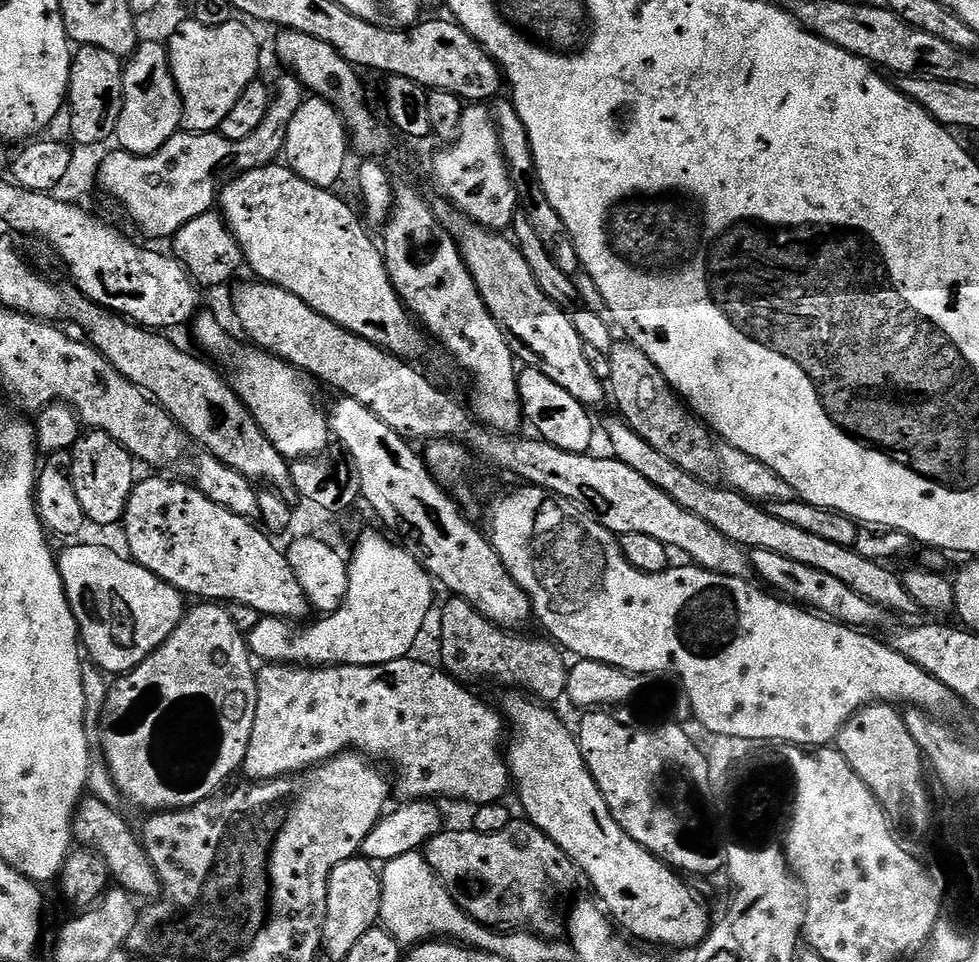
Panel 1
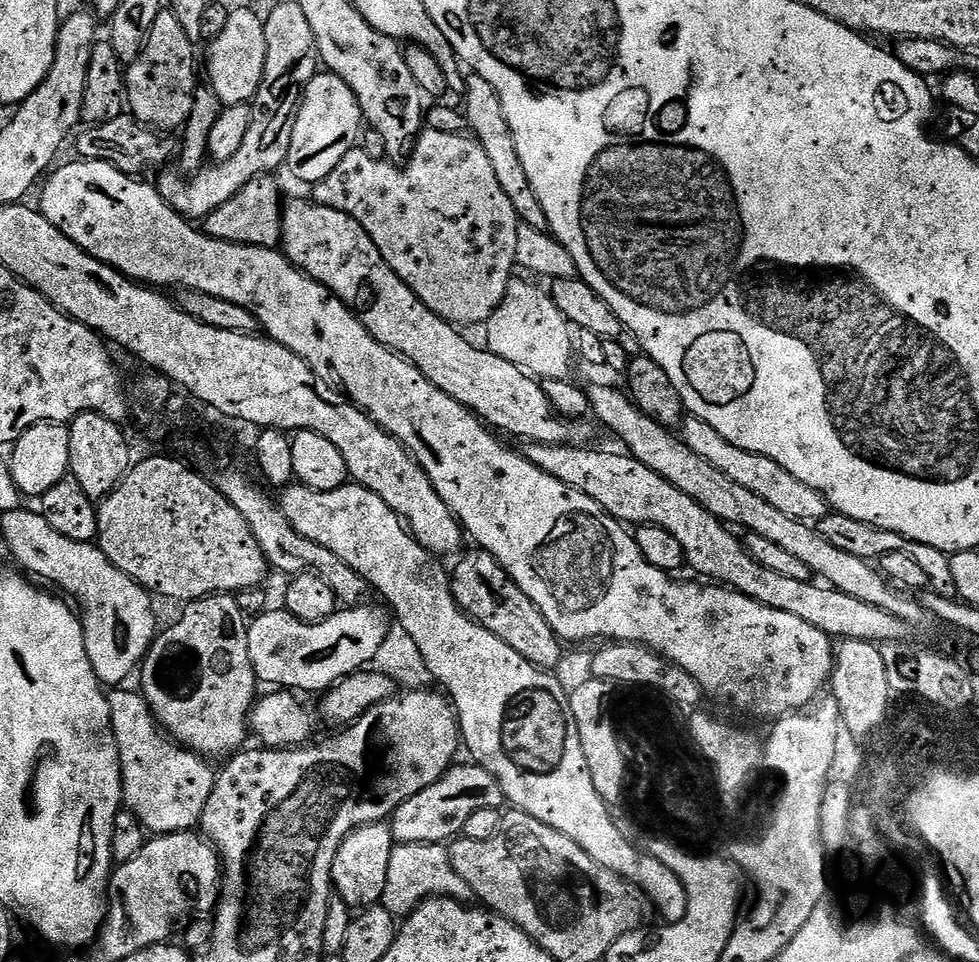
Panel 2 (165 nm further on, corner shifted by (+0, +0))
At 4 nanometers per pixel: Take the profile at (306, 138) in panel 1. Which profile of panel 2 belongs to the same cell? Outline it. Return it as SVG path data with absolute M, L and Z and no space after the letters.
M327 70L317 71L316 76L309 82L304 91L304 97L300 100L300 109L296 111L296 121L294 122L294 134L290 134L290 150L286 161L287 171L292 171L302 183L307 186L315 186L352 148L357 147L360 136L360 124L362 128L362 117L358 98L342 78L338 78L334 73Z

